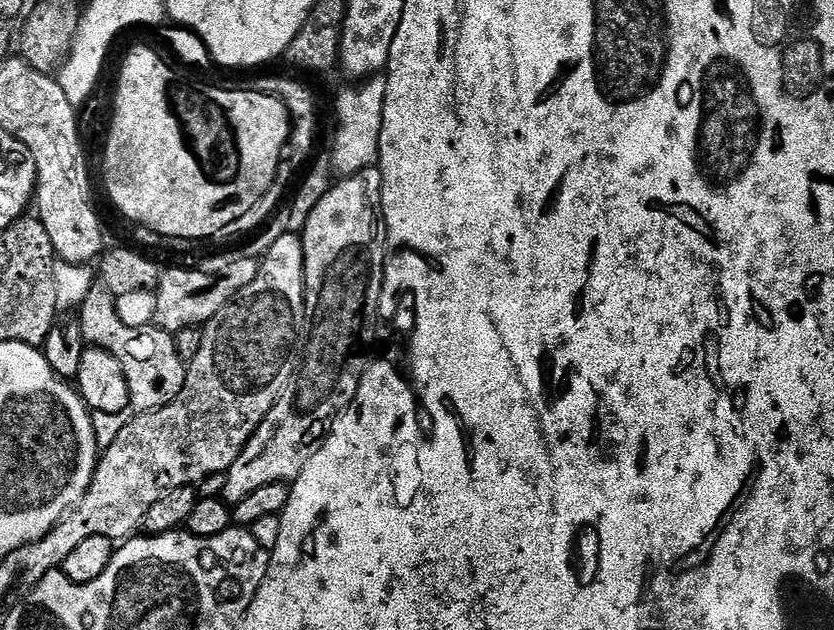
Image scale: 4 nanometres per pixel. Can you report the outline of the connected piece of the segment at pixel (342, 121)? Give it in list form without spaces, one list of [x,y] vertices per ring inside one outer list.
[[[372,75],[368,79],[342,89],[337,98],[336,106],[336,136],[334,138],[334,150],[330,153],[333,171],[340,176],[352,176],[363,169],[373,167],[379,163],[380,140],[382,128],[382,110],[385,109],[387,75]]]

